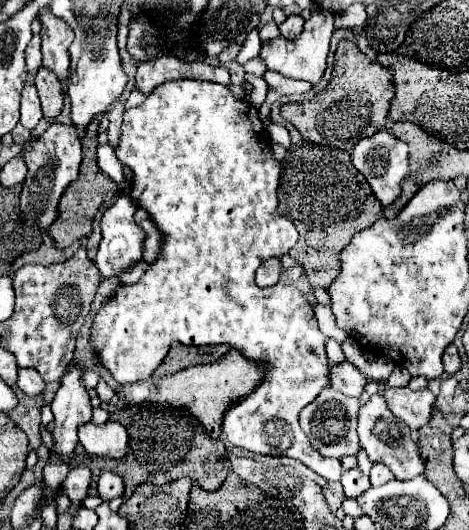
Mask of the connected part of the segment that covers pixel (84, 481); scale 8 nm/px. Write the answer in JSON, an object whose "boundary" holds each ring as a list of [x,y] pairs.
{"boundary":[[[74,468],[66,476],[66,480],[62,482],[62,490],[66,492],[66,496],[74,504],[78,504],[86,498],[88,488],[90,488],[90,480],[92,480],[92,472],[88,468]]]}

